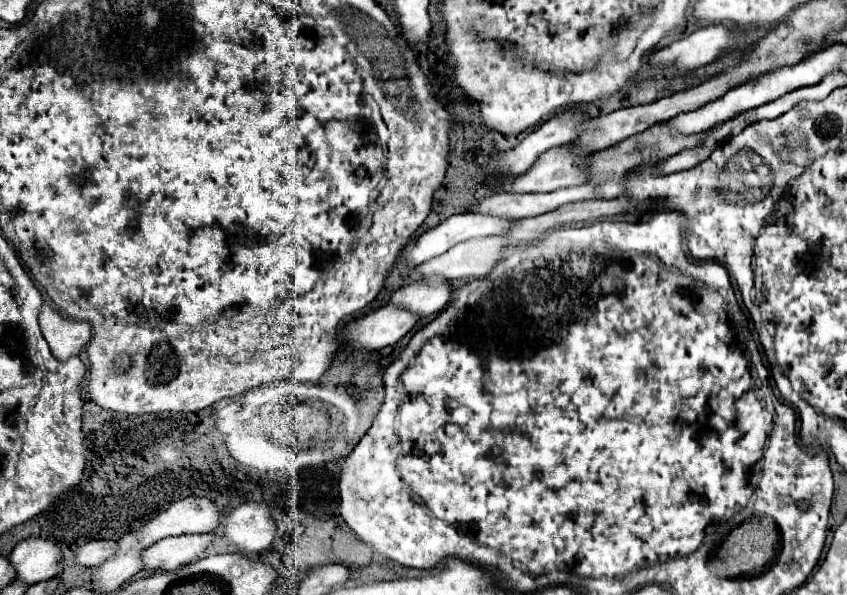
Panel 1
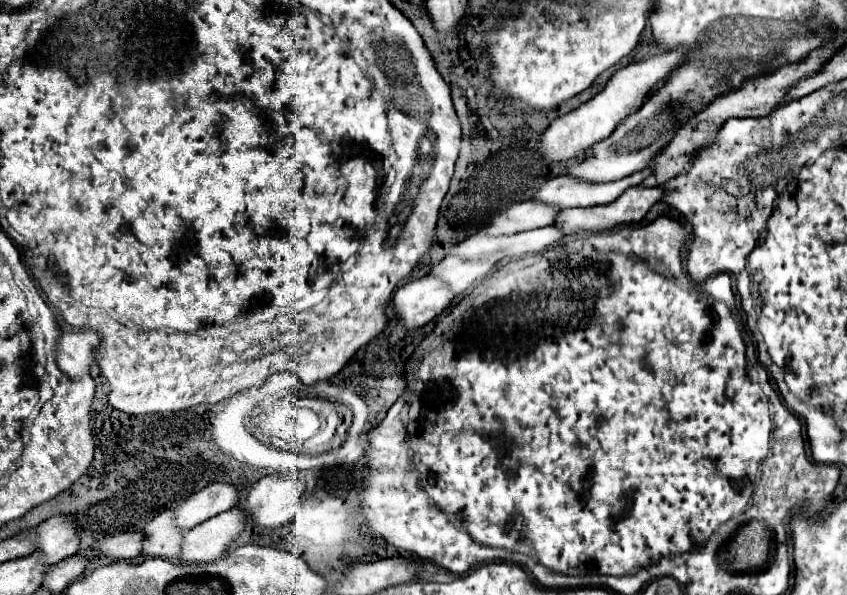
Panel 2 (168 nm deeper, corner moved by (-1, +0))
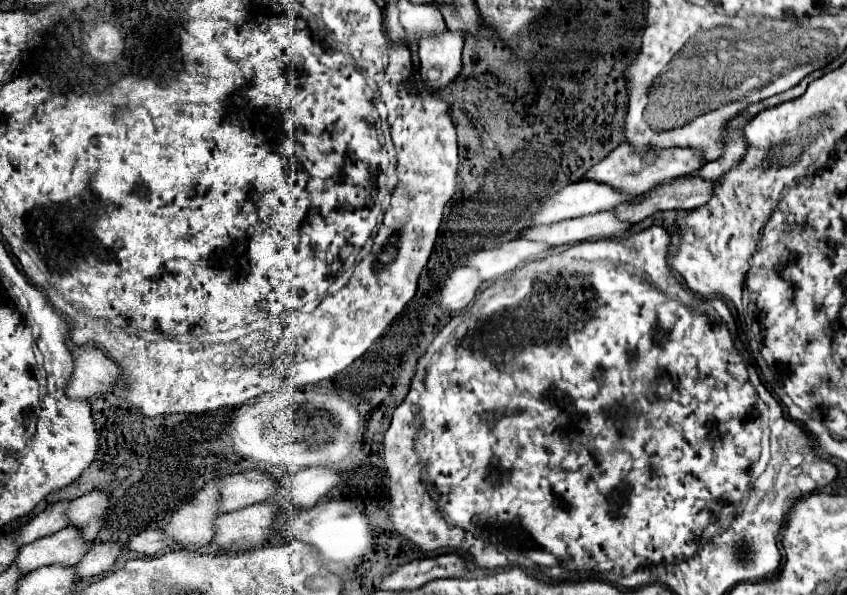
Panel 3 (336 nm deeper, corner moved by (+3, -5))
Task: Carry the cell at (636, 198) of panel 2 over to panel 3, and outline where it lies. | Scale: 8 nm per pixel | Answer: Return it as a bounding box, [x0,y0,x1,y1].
[614,178,716,224]

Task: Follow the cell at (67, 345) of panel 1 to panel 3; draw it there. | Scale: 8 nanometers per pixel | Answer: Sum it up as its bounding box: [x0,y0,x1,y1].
[66,346,120,400]

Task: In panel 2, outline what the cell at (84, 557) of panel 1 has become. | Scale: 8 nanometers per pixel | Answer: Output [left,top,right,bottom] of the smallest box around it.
[98,533,142,561]

